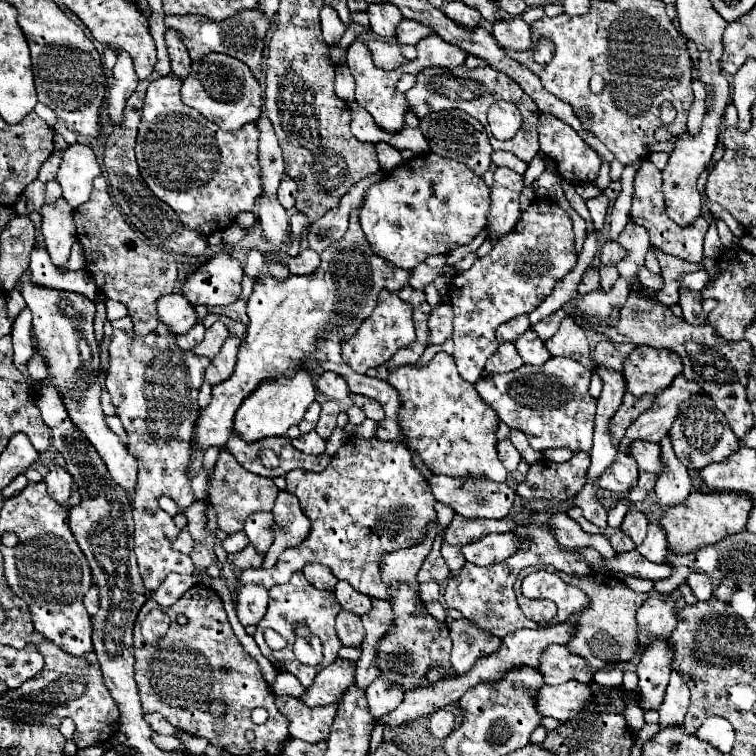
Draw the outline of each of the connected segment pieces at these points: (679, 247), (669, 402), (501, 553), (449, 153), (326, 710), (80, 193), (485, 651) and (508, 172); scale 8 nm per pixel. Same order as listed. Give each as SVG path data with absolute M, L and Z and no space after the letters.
M644 161L636 175L634 175L634 191L632 191L632 209L630 209L630 215L632 215L632 221L646 227L648 235L650 235L650 241L656 249L668 253L668 255L674 255L674 257L680 257L684 261L694 261L694 263L700 263L704 259L702 255L702 245L704 245L704 235L708 231L708 221L704 217L698 217L698 221L690 227L680 227L680 225L674 225L674 221L670 221L664 213L664 199L662 199L662 173L656 169L656 165L652 161Z
M680 373L674 383L670 385L670 389L664 389L656 399L654 405L644 411L626 431L622 443L620 443L620 451L628 453L628 447L632 441L636 439L646 439L646 441L658 441L664 433L670 431L670 425L676 419L678 413L678 405L682 401L686 401L690 395L694 393L702 393L702 387L696 385L694 381L686 381L686 377Z
M516 533L486 535L470 545L464 545L462 553L464 553L466 561L488 567L494 563L502 563L506 557L514 555L520 549L520 541L522 541L522 537L518 537Z
M446 109L446 111L430 113L420 119L420 131L426 137L432 153L436 153L440 157L462 161L478 177L482 177L484 171L490 167L492 147L488 141L488 133L486 133L484 125L480 121L476 121L474 117L470 117L468 113L464 113L460 109Z
M278 695L276 705L280 713L286 713L286 719L290 721L290 737L306 741L306 743L318 743L326 741L330 733L330 725L336 715L336 705L324 705L324 707L308 707L296 697Z
M74 143L64 151L56 147L56 153L62 157L62 165L58 169L56 179L62 185L64 199L76 209L84 201L88 201L92 181L102 173L102 169L96 161L96 155L86 145Z
M468 621L468 625L460 625L460 635L450 637L454 643L450 661L456 673L466 673L480 657L494 653L502 643L498 637L476 627L472 621Z
M498 167L494 171L494 183L490 187L490 213L486 221L486 237L496 245L496 241L514 231L520 219L520 193L524 181L522 175L508 167Z

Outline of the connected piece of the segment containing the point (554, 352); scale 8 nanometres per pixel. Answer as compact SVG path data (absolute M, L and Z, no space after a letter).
M566 317L560 329L556 331L556 335L546 341L546 349L552 357L570 357L578 361L582 367L586 367L588 371L592 371L586 333L570 317Z

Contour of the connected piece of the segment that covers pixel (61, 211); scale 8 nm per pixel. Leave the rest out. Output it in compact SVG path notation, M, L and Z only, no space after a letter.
M64 199L56 201L56 205L42 207L42 235L46 241L46 251L60 271L66 271L70 247L76 241L72 213L72 207Z

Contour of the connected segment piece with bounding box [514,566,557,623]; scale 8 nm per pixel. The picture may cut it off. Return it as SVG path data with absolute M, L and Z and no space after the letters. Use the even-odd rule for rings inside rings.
M529 566L523 569L516 583L514 584L514 592L517 598L517 602L526 615L527 618L533 620L536 623L548 623L557 613L557 607L555 603L548 599L529 599L524 597L521 592L521 583L526 575L541 570L542 566Z

